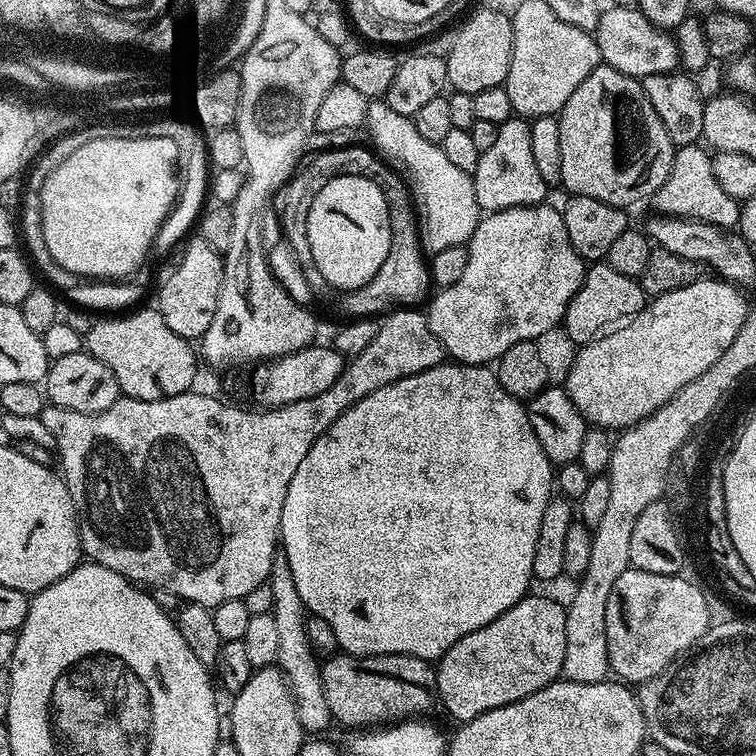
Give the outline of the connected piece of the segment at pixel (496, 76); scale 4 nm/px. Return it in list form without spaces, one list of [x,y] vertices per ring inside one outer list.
[[[485,6],[479,8],[478,10],[476,8],[464,20],[469,19],[457,30],[456,37],[452,40],[452,49],[446,52],[448,84],[455,91],[464,92],[470,97],[478,94],[478,90],[501,87],[508,79],[508,71],[512,61],[511,15]]]

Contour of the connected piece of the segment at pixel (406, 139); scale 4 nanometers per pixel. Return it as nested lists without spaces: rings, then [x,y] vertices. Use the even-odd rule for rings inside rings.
[[[373,99],[368,105],[367,132],[377,156],[399,173],[407,184],[419,224],[423,251],[431,254],[438,250],[450,250],[450,246],[467,245],[482,219],[472,176],[458,170],[458,166],[446,158],[441,145],[426,142],[426,138],[418,134],[413,117],[390,110],[383,99]]]

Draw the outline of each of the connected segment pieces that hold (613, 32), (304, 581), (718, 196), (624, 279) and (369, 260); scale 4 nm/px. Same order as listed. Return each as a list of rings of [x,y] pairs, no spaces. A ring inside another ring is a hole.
[[[605,7],[594,33],[601,61],[622,74],[643,78],[650,74],[677,71],[680,55],[676,52],[676,41],[665,29],[655,28],[640,13],[639,7]]]
[[[445,362],[430,370],[410,374],[410,378],[390,382],[390,386],[382,386],[382,390],[374,390],[374,394],[366,394],[366,398],[354,402],[320,435],[318,442],[314,442],[314,446],[310,446],[310,454],[306,454],[306,458],[302,458],[294,478],[290,478],[290,490],[286,490],[286,502],[282,506],[278,540],[282,545],[282,553],[289,560],[290,573],[293,574],[294,584],[297,586],[298,595],[305,608],[312,616],[322,618],[334,630],[339,647],[347,655],[357,658],[362,656],[417,656],[429,662],[436,662],[446,654],[446,650],[450,650],[450,646],[454,646],[454,642],[458,642],[458,638],[466,638],[466,634],[474,634],[474,630],[482,630],[482,626],[494,622],[494,618],[498,618],[498,614],[510,610],[510,606],[514,606],[522,597],[529,595],[528,583],[533,583],[534,580],[532,567],[534,566],[534,546],[538,542],[538,526],[542,526],[542,510],[546,510],[548,501],[553,497],[553,494],[554,468],[548,463],[546,454],[538,442],[538,434],[534,434],[534,426],[530,426],[527,407],[510,394],[506,394],[506,390],[502,390],[495,371],[491,367]]]
[[[699,143],[679,145],[672,153],[672,169],[662,182],[654,197],[655,211],[668,218],[681,220],[701,220],[703,224],[713,224],[725,230],[732,230],[740,222],[741,201],[730,198],[714,178],[712,156],[707,147]]]
[[[596,262],[585,271],[582,286],[578,294],[574,294],[566,310],[562,327],[576,345],[583,346],[630,326],[633,318],[644,309],[645,303],[644,288],[639,279],[618,274],[618,270],[614,270],[606,262]]]
[[[336,176],[313,198],[308,234],[316,268],[329,289],[342,288],[347,294],[366,286],[389,253],[390,216],[382,190],[364,177]]]

